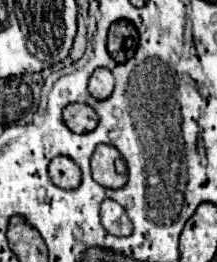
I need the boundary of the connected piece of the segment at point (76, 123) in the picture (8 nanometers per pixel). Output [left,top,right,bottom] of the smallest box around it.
[63,104,97,134]

